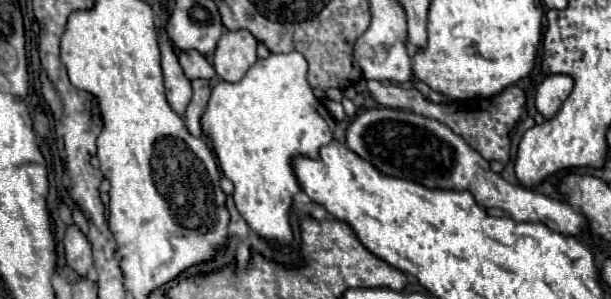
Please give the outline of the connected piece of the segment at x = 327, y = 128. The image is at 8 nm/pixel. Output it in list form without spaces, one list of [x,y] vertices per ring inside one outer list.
[[[298,51],[278,53],[266,59],[258,59],[248,73],[238,83],[220,81],[212,89],[212,97],[208,109],[202,117],[202,129],[206,137],[212,141],[214,153],[218,157],[222,173],[234,183],[234,203],[238,213],[244,217],[248,227],[270,245],[282,245],[288,253],[292,243],[292,227],[290,227],[290,207],[294,195],[300,191],[300,183],[296,179],[292,161],[296,157],[318,157],[318,149],[332,141],[334,119],[328,109],[312,95],[312,89],[306,81],[308,63],[304,55]]]

